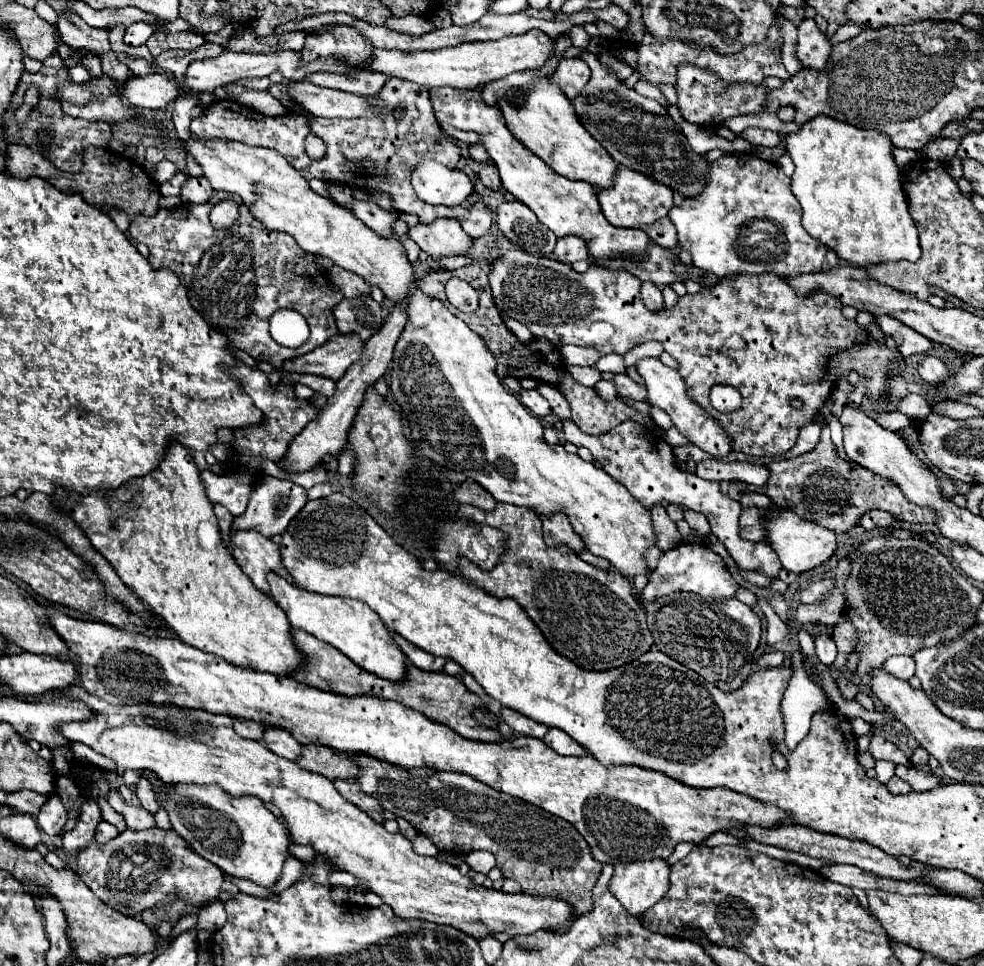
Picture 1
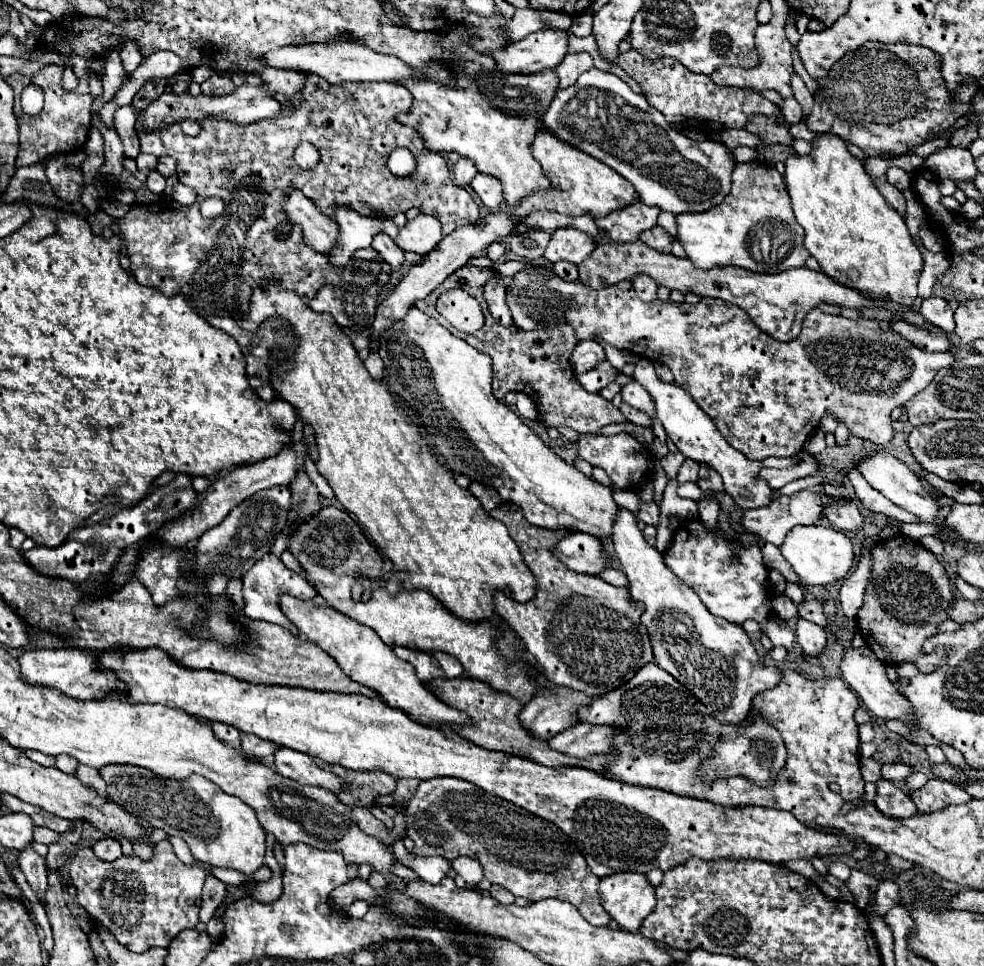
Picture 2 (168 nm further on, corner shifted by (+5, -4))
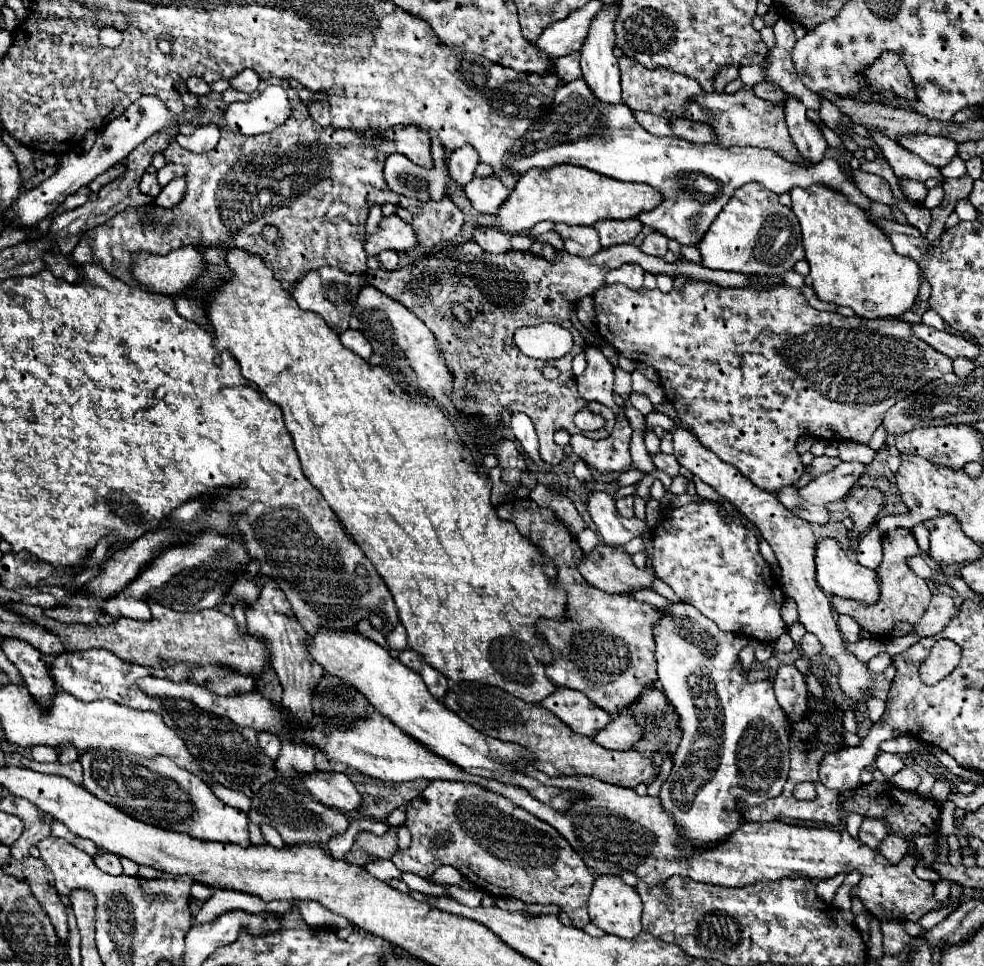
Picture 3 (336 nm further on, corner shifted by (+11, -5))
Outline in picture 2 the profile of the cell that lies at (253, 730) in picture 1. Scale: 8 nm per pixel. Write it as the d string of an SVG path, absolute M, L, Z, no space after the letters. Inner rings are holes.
M242 734L242 748L246 754L252 754L256 758L268 758L274 754L274 750L278 750L278 744L266 742L254 734Z

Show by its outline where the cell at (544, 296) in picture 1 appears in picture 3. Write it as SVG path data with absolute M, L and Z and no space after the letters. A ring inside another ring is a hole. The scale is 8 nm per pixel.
M688 281L684 291L680 291L680 293L672 291L672 293L662 295L660 289L632 291L626 285L614 283L614 285L604 285L602 289L598 289L592 295L592 299L600 337L604 337L620 355L654 367L660 375L660 383L664 385L668 401L674 405L674 409L678 413L678 419L696 433L700 443L704 447L710 447L710 451L714 451L722 461L736 465L754 485L768 489L768 491L778 491L778 489L798 481L796 475L800 475L800 471L802 471L802 461L800 461L800 455L796 451L796 441L800 437L804 437L804 435L822 437L822 439L840 437L840 441L856 441L856 443L868 445L874 431L882 423L884 413L896 401L912 395L930 379L938 379L940 375L952 371L952 359L948 359L946 355L928 347L928 343L916 339L912 335L912 331L908 331L906 321L900 321L894 317L892 319L888 319L888 317L884 317L884 319L850 319L850 317L844 317L840 313L818 311L806 301L806 297L800 289L788 287L788 285L774 287L772 291L752 291L752 287L748 287L744 291L724 291L722 287L712 287L712 283Z

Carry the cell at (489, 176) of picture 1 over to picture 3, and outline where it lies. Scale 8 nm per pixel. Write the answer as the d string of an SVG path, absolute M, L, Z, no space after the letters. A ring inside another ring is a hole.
M474 177L464 187L464 193L476 211L494 215L500 203L504 203L504 199L510 195L510 189L504 187L496 177L484 177L484 179Z

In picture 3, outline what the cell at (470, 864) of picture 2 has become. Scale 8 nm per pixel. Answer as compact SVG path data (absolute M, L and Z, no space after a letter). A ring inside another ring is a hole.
M450 865L436 869L436 871L434 871L434 875L430 877L430 881L436 881L436 883L440 883L440 885L444 885L444 883L458 885L462 879L464 879L464 877L462 877L462 873L460 873L458 869L450 867Z

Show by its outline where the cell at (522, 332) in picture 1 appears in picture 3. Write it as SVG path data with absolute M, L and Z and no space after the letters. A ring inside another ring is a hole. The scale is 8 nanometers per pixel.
M480 227L474 231L474 241L487 253L503 253L511 250L510 235L496 227Z

